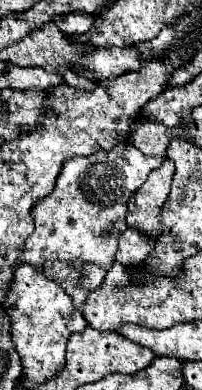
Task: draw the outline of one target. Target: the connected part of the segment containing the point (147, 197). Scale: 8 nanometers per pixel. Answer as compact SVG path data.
M164 161L162 167L154 169L148 175L146 183L130 197L126 223L128 227L138 229L148 239L156 239L162 233L158 213L170 193L172 175L174 175L172 161Z

